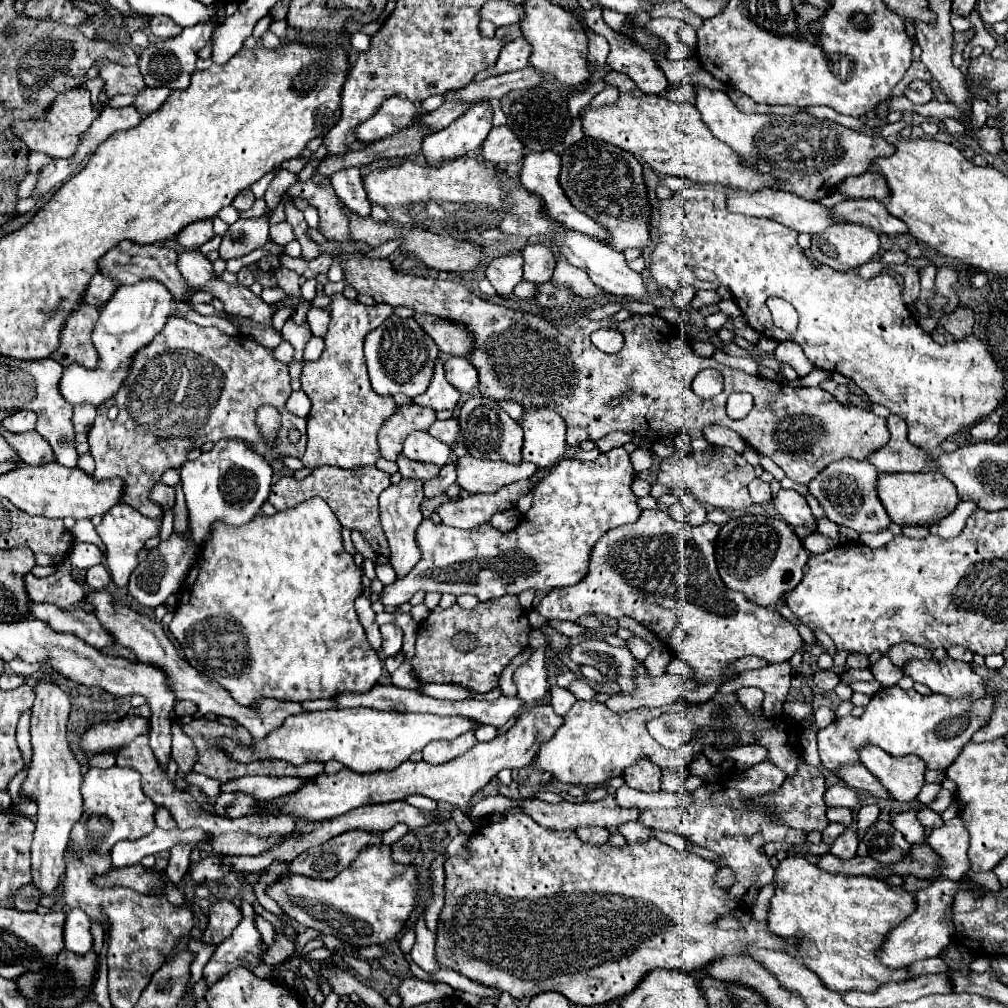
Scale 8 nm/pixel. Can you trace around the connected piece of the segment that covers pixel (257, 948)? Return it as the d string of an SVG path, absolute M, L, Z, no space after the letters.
M242 899L242 921L232 931L230 937L226 937L218 949L214 951L212 959L204 967L204 979L210 985L214 985L220 977L224 977L228 971L236 967L260 967L262 965L262 935L256 929L254 921L254 909L248 901Z

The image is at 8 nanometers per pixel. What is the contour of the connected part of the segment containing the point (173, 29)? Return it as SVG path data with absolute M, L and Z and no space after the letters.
M152 19L152 33L158 37L174 37L182 29L172 19Z

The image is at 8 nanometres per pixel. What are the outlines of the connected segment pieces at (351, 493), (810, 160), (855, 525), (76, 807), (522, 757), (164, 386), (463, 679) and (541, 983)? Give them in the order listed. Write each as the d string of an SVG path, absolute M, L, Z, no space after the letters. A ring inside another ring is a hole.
M318 467L308 477L296 479L294 475L282 475L270 491L270 503L282 511L286 507L294 507L294 503L302 503L314 495L322 497L330 509L340 519L342 527L356 529L362 533L362 537L372 545L376 555L390 557L388 541L384 537L384 531L380 527L378 517L378 495L390 487L390 475L376 469L376 467L358 467L358 469L342 469L342 467Z
M698 87L696 93L696 109L702 115L702 121L716 139L730 145L740 155L744 167L776 177L780 191L790 191L808 201L826 197L842 179L862 175L872 165L872 159L894 151L894 145L880 137L846 129L828 119L816 119L806 113L746 115L738 111L732 99L722 91Z
M842 459L822 469L820 475L810 481L808 489L818 499L820 507L824 509L824 515L836 525L850 527L856 533L880 533L886 531L892 521L886 515L882 501L878 499L876 483L878 483L878 471L870 463L856 459Z
M48 675L38 679L34 693L36 693L36 699L34 699L32 717L30 717L32 763L20 791L26 797L34 799L38 805L38 821L36 821L36 831L32 841L32 871L34 871L32 883L44 895L50 895L58 887L66 867L64 851L70 839L70 831L74 823L82 817L82 793L80 793L82 773L80 773L78 761L70 751L68 737L66 737L66 723L70 715L68 693L62 687L58 687Z
M534 703L526 705L520 715L516 717L516 723L512 729L508 729L504 735L486 741L476 743L466 755L460 755L458 759L452 759L442 765L430 765L430 763L414 763L404 761L400 767L390 771L376 771L376 773L356 773L352 769L342 769L336 775L322 773L318 777L312 777L306 781L298 791L272 799L272 801L260 801L258 809L262 813L274 813L274 815L292 815L302 819L304 823L316 823L322 819L334 819L338 815L344 815L346 811L352 811L362 805L372 803L390 803L406 799L408 795L424 795L434 801L446 801L452 803L456 809L466 811L470 805L470 799L474 793L478 793L484 785L488 785L498 771L502 769L522 769L528 767L542 743L546 743L558 727L562 727L564 717L558 715L550 703Z
M172 317L172 319L168 319L166 329L162 329L146 347L142 347L142 351L138 351L138 355L134 357L134 367L130 367L130 375L124 379L122 387L120 387L110 399L106 399L106 403L102 403L102 407L98 407L98 415L96 415L94 427L92 427L90 433L88 433L90 455L92 455L94 461L96 461L96 471L92 473L92 479L94 479L94 481L106 481L106 479L118 477L118 479L124 483L122 503L126 503L126 505L138 509L138 511L140 511L142 515L146 515L146 517L160 517L160 515L162 515L162 509L160 509L160 505L148 501L148 491L160 481L160 477L162 477L162 473L164 473L166 469L170 469L170 467L176 467L176 469L178 469L178 467L188 459L188 453L190 453L192 449L202 447L202 445L208 443L208 441L216 443L216 441L220 441L220 439L242 439L242 441L252 443L254 449L260 451L262 455L266 455L268 461L272 461L272 459L278 457L278 455L302 457L304 451L306 451L306 419L300 419L300 417L290 415L288 411L284 411L284 401L288 399L290 393L292 393L292 389L290 389L288 365L286 365L286 363L280 363L280 361L274 357L274 351L272 351L272 349L268 349L268 347L264 347L264 345L260 345L260 343L248 339L248 337L242 335L242 333L230 337L230 335L222 333L220 329L216 329L216 327L200 327L200 325L188 323L186 319ZM264 405L272 405L274 409L278 409L278 413L280 413L280 417L282 417L282 423L280 423L280 429L278 429L278 439L274 441L274 447L266 447L266 445L264 445L262 433L260 433L260 429L258 429L258 425L256 425L256 411L258 411L258 407L264 407ZM110 407L118 407L118 417L116 417L116 421L108 421L108 417L106 417L106 413L104 413L104 411L108 411ZM290 427L296 427L296 429L302 433L302 437L300 437L300 447L294 447L294 445L288 441L288 429L290 429Z
M516 595L490 599L478 603L474 609L462 609L460 605L452 605L450 609L436 607L418 627L416 655L410 661L420 685L458 683L478 693L494 691L510 659L528 647L532 627L524 621L526 611L520 607Z
M510 807L510 811L504 813L504 819L500 821L488 821L478 825L478 829L470 835L468 841L470 855L468 857L448 857L444 863L444 873L446 873L446 883L444 883L444 893L446 893L446 903L444 909L440 911L438 927L436 927L436 961L440 963L442 969L450 969L456 973L462 973L464 977L484 985L484 987L494 987L498 991L510 993L514 999L526 999L534 997L544 991L556 991L562 993L568 1001L574 1005L590 1007L598 1003L608 1003L610 999L620 999L626 993L630 993L640 979L660 967L660 969L682 969L682 971L696 971L706 967L712 959L716 957L726 957L726 955L746 955L746 945L754 947L766 947L766 949L780 949L788 951L790 955L796 955L796 945L794 939L782 939L778 935L772 935L766 927L766 923L758 923L750 919L748 915L742 917L742 925L748 925L746 929L738 931L724 931L716 925L716 919L726 915L734 903L726 899L726 891L718 889L714 885L714 873L716 865L708 859L702 859L694 853L688 851L676 851L674 847L658 841L658 839L648 839L644 843L626 843L624 847L614 847L610 843L604 845L592 845L584 843L578 839L574 831L550 831L548 827L542 827L530 819L520 807Z

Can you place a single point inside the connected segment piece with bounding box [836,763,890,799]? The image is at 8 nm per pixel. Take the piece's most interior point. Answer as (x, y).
(857, 776)

